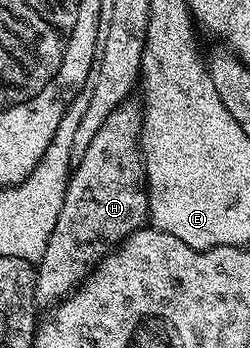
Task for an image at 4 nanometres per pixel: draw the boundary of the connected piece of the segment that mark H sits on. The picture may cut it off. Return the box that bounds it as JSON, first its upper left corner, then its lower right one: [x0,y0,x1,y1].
[35,101,149,308]

